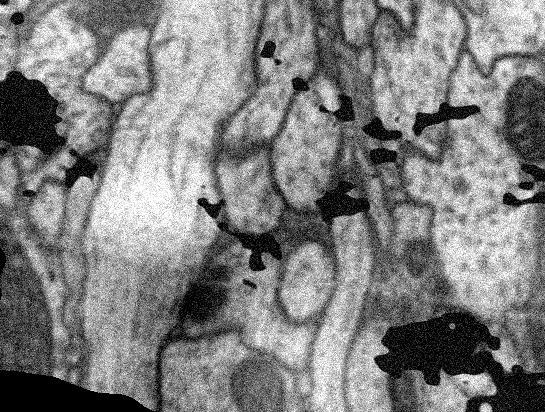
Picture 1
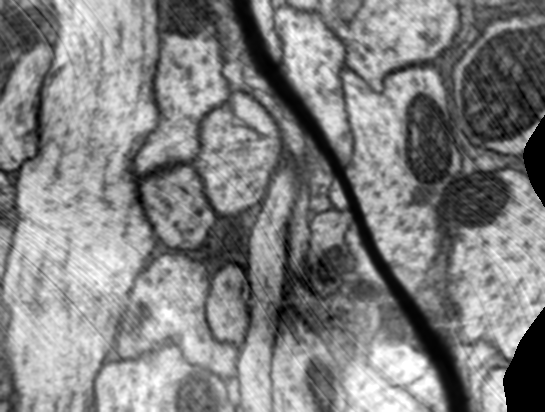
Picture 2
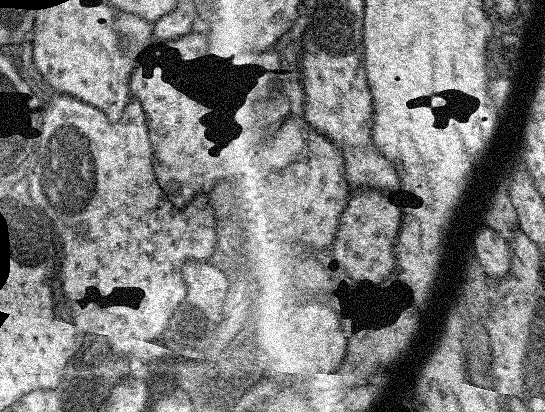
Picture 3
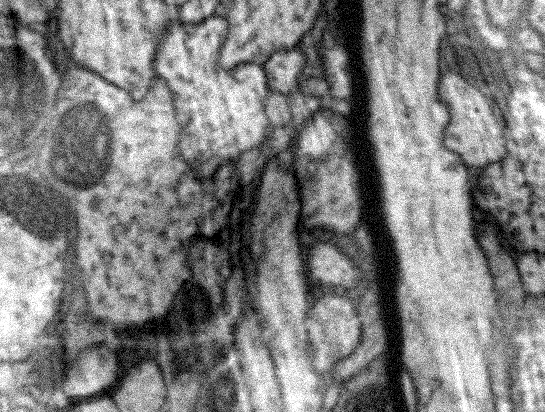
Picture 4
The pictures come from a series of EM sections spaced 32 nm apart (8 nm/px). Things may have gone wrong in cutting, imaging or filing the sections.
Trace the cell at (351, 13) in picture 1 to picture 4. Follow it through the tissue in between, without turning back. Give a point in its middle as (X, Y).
(283, 68)

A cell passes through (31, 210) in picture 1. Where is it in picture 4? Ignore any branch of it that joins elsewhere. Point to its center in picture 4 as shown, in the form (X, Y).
(533, 268)

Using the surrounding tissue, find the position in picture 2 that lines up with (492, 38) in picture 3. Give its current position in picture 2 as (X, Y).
(46, 1)

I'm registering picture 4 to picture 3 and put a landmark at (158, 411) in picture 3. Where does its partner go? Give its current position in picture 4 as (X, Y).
(130, 385)

